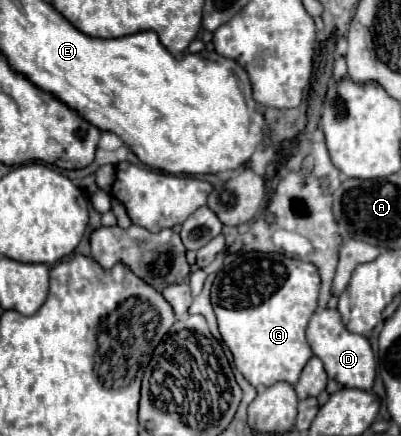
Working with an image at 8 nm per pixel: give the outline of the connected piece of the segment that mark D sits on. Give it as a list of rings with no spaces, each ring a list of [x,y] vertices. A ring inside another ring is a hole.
[[[317,309],[307,325],[307,341],[313,353],[323,361],[329,379],[335,379],[343,387],[355,387],[369,391],[375,381],[375,357],[369,341],[363,335],[347,331],[341,313],[337,309]]]

